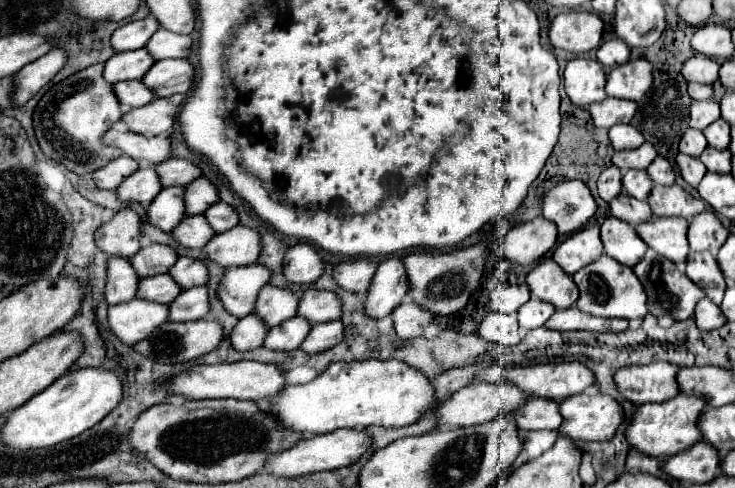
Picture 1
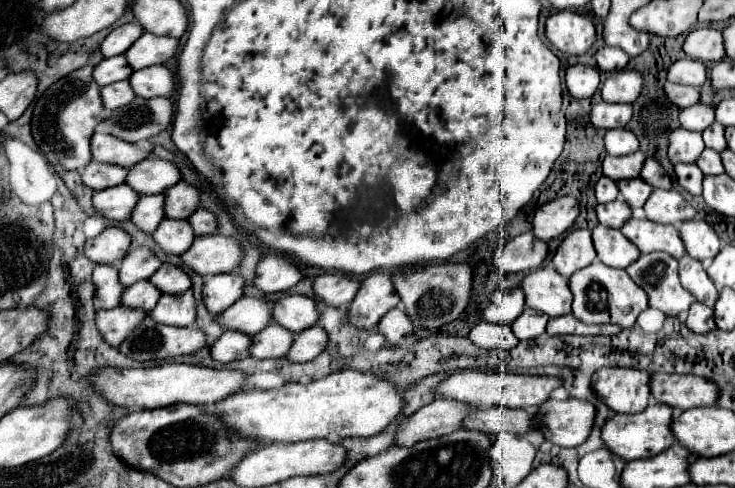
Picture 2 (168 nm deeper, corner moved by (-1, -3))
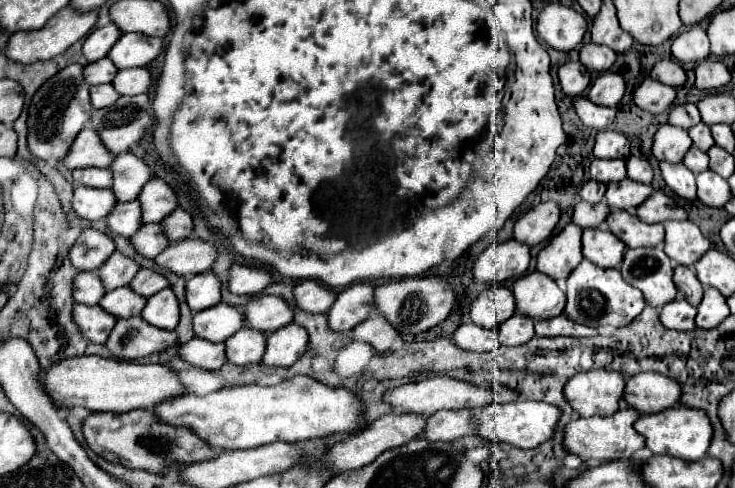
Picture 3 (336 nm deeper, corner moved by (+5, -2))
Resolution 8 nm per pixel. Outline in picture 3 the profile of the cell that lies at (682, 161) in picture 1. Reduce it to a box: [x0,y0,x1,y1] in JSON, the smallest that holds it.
[661,162,697,200]

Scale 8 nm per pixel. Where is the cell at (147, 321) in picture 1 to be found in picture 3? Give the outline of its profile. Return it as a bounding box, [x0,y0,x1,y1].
[73,304,117,344]

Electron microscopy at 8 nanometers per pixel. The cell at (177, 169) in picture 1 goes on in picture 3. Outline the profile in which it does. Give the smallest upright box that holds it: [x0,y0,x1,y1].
[111,152,155,202]

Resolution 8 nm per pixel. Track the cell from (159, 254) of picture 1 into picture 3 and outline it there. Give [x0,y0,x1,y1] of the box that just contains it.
[97,252,141,290]

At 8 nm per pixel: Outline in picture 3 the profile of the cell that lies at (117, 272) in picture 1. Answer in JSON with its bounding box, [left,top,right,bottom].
[73,270,105,306]

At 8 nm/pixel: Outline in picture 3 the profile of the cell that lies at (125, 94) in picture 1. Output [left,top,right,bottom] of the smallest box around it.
[91,84,119,108]

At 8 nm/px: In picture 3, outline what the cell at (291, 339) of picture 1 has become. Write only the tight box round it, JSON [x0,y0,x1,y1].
[225,328,267,366]

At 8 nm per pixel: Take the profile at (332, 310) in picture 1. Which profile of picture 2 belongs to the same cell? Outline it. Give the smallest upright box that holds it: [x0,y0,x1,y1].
[271,295,319,333]

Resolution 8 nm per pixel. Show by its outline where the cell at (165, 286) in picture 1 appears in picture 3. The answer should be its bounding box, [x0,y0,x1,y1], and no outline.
[99,286,147,318]

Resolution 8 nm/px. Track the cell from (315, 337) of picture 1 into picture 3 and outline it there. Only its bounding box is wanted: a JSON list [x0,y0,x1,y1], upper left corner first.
[261,324,309,366]

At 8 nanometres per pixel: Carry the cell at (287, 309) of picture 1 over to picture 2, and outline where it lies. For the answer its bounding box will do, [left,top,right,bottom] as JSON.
[217,297,271,335]

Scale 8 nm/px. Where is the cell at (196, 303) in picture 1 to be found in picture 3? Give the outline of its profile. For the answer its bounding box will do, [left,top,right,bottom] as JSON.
[141,288,179,330]

